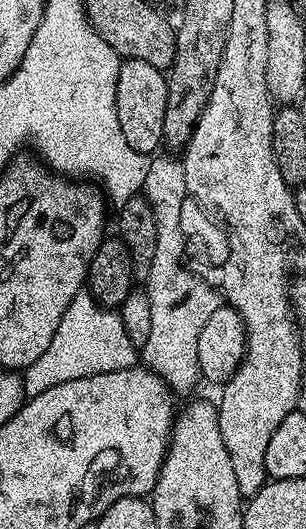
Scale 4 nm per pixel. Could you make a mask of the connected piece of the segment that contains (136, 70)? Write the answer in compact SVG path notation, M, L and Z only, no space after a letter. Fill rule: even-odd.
M143 59L122 60L119 67L119 79L115 83L115 111L119 115L119 127L123 127L123 135L135 151L150 155L158 152L163 145L163 115L167 115L166 74L160 69L151 67L151 63L143 63Z

